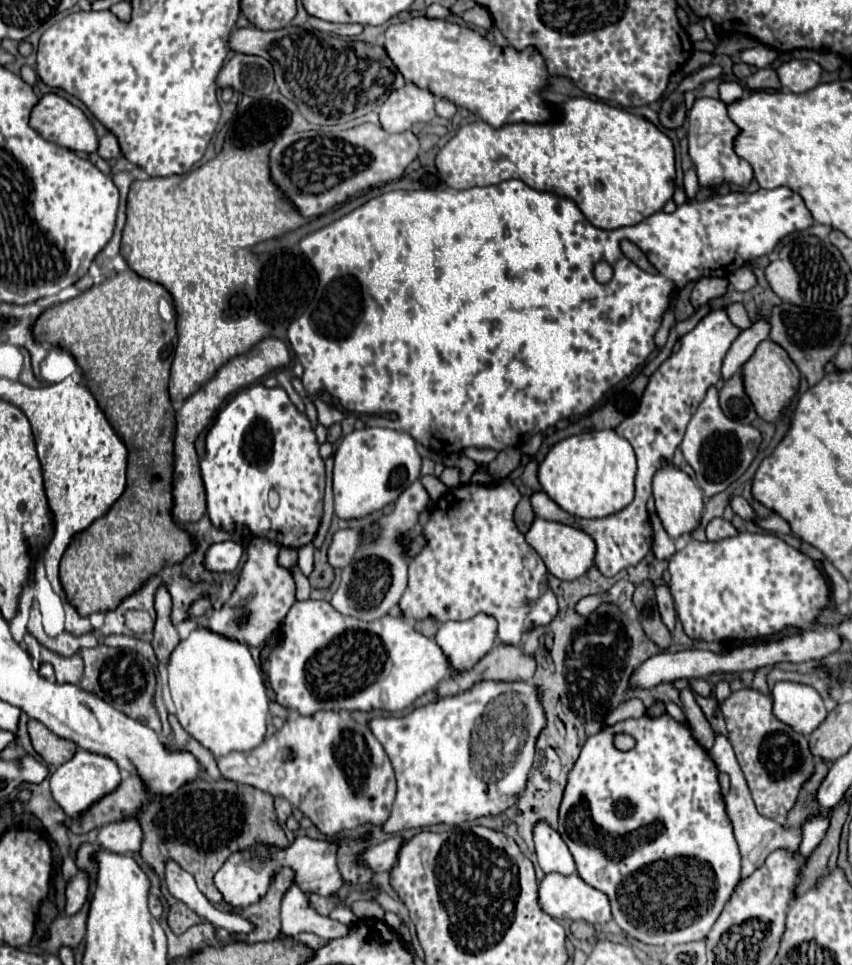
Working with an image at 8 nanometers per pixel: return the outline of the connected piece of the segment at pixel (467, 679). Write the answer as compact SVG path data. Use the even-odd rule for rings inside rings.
M494 646L470 672L456 674L446 678L438 692L442 696L452 696L472 688L478 682L494 680L494 682L530 682L536 664L530 656L522 654L516 646Z

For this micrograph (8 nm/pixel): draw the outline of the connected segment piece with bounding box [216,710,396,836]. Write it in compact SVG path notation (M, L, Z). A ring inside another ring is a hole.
M320 710L312 716L292 716L256 750L218 758L218 770L226 780L286 798L328 836L362 824L382 824L396 796L392 764L372 730L346 714Z

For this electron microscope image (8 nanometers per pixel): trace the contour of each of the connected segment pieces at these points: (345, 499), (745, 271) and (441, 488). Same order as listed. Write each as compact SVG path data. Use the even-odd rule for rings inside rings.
M388 428L352 430L334 454L334 510L338 518L362 518L394 502L418 478L420 454L410 434Z
M742 266L740 270L736 270L734 274L730 274L730 285L732 288L736 288L737 291L746 291L750 288L754 288L758 284L754 272L748 268L748 266Z
M424 476L424 478L420 478L420 482L422 482L422 486L426 488L426 492L430 494L430 498L432 498L434 502L446 492L446 486L444 486L436 476Z

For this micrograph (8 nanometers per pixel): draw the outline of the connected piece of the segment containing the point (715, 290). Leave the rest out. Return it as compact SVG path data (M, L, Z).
M702 278L694 286L690 295L690 302L695 309L698 309L710 302L712 298L724 296L726 290L728 290L728 280L726 278Z

